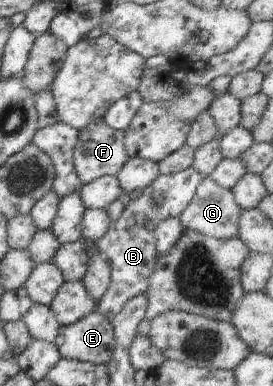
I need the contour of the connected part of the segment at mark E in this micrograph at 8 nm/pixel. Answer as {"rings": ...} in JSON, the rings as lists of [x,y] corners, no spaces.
{"rings":[[[91,312],[75,324],[60,325],[54,343],[61,358],[106,365],[114,351],[113,325],[101,313]]]}

